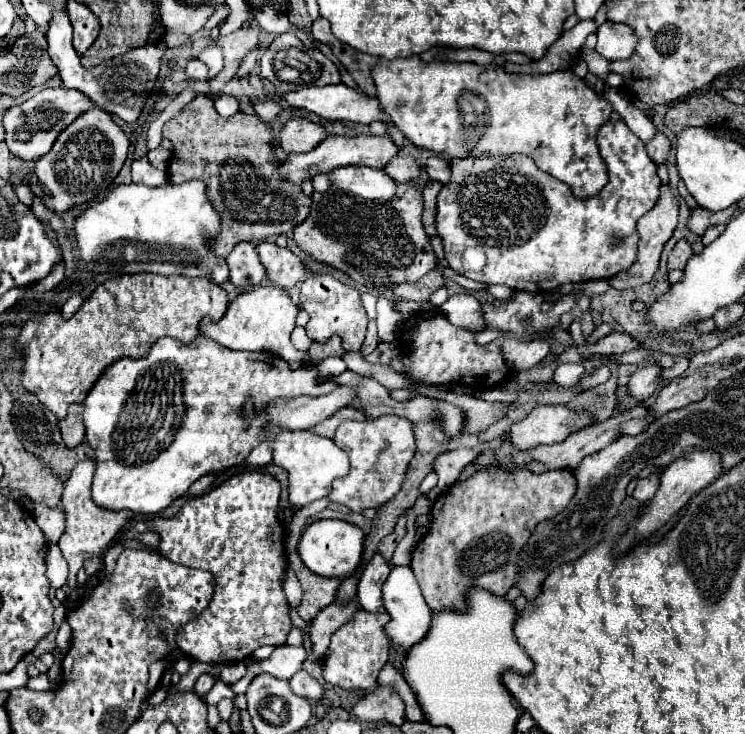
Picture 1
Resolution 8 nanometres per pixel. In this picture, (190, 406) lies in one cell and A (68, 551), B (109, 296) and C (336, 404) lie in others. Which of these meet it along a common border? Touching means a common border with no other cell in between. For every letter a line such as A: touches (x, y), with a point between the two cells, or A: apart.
A: touches (94, 500)
B: touches (139, 358)
C: touches (292, 398)

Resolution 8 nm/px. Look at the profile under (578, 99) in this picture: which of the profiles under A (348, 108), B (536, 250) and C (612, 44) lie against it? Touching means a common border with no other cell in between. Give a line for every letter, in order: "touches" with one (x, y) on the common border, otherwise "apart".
A: touches (380, 108)
B: touches (549, 173)
C: apart

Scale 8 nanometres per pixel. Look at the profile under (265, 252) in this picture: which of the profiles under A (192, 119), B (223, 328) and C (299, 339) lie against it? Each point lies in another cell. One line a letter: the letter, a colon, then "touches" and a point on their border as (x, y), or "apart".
A: touches (264, 240)
B: touches (277, 286)
C: apart

